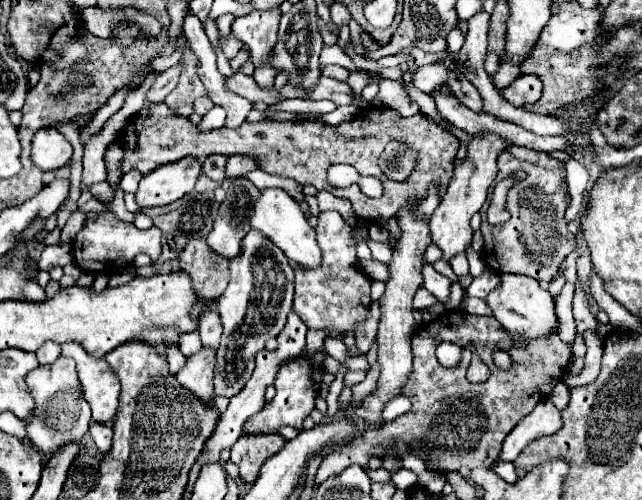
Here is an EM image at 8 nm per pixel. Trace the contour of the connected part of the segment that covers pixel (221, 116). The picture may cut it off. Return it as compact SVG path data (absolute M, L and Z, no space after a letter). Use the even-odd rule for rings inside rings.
M216 105L212 111L208 111L202 119L202 123L198 125L200 131L212 131L212 129L220 129L224 127L224 119L226 119L226 113L224 113L224 107Z

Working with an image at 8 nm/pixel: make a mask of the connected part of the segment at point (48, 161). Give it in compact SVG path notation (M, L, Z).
M52 127L36 131L32 139L32 161L42 171L52 171L66 165L72 157L72 145Z

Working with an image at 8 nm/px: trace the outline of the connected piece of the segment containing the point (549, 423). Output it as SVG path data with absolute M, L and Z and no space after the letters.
M544 401L540 405L534 407L534 411L530 415L526 415L508 435L508 439L502 445L500 451L500 459L502 461L514 461L520 451L534 439L544 437L544 435L552 435L562 427L562 419L560 419L560 411L550 403Z

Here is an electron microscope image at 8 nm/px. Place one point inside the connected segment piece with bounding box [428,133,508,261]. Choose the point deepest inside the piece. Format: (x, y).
(450, 225)

